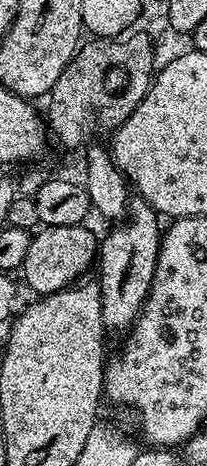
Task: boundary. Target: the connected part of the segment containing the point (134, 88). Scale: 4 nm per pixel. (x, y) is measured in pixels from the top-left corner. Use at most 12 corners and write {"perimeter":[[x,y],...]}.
{"perimeter":[[146,34],[86,40],[48,96],[67,149],[116,130],[155,73]]}

